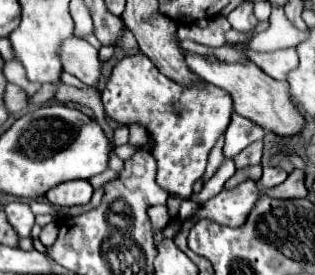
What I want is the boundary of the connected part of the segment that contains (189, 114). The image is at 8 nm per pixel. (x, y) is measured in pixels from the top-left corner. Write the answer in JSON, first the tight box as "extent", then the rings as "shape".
{"extent":[101,53,233,199],"shape":[[[135,53],[135,55],[127,55],[123,57],[111,71],[111,77],[107,81],[105,91],[101,93],[101,101],[105,107],[107,117],[111,117],[113,121],[129,127],[133,123],[141,125],[147,129],[149,139],[151,139],[151,153],[157,159],[159,171],[157,171],[157,183],[167,189],[171,195],[179,195],[183,199],[189,199],[193,193],[193,185],[197,179],[203,177],[205,167],[207,167],[207,155],[211,151],[211,147],[215,145],[215,139],[219,139],[221,133],[225,133],[231,113],[233,113],[233,103],[231,103],[231,95],[207,81],[201,83],[193,83],[193,85],[181,85],[175,83],[173,79],[165,77],[155,65],[153,61],[143,55],[143,53]]]}

